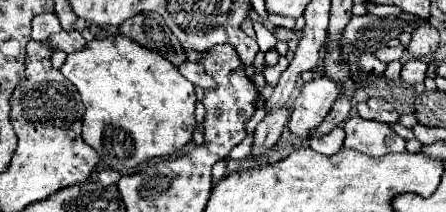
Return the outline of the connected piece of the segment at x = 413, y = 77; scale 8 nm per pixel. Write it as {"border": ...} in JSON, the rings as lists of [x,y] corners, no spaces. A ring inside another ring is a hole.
{"border":[[[408,60],[408,62],[402,66],[400,78],[402,78],[404,84],[414,86],[414,84],[424,82],[426,70],[428,70],[428,64],[426,64],[426,62],[422,62],[422,60]]]}

